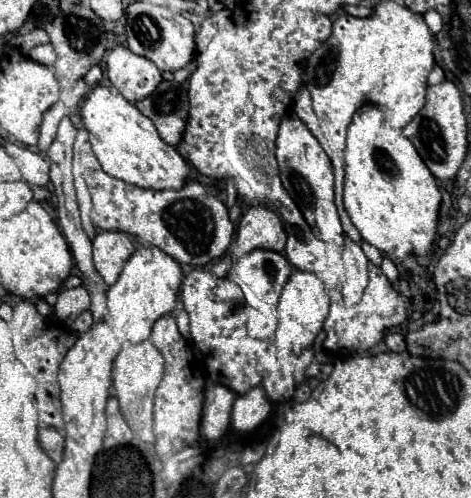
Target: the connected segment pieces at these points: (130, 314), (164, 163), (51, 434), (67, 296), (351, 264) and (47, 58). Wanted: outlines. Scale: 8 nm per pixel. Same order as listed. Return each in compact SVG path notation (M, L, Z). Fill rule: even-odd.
M145 246L137 250L123 266L119 280L107 286L107 324L115 336L125 344L137 344L149 338L153 322L169 314L177 306L177 292L183 280L183 270L175 258L159 250L157 246Z
M95 84L85 98L79 114L85 130L89 132L91 150L109 176L119 178L127 184L155 190L183 186L189 168L179 156L177 148L161 140L155 124L147 116L143 116L131 102L127 102L113 86Z
M41 428L39 440L41 440L41 446L45 448L45 452L53 458L53 462L59 464L63 458L63 452L65 452L65 438L59 434L59 430Z
M77 286L77 288L69 288L69 290L63 290L59 294L59 300L55 304L55 312L61 316L61 318L69 318L69 316L77 316L81 314L83 310L87 310L91 306L91 296L89 292L83 288L83 286Z
M345 238L343 244L343 302L347 306L357 304L361 300L361 294L369 282L367 274L367 264L369 260L365 258L361 246L353 242L351 238Z
M39 44L39 46L35 46L35 48L29 52L29 56L31 56L35 62L41 62L41 64L53 66L57 54L55 54L55 50L53 50L51 44Z

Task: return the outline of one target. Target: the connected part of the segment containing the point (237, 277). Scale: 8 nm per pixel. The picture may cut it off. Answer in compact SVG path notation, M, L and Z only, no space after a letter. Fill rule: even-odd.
M255 248L247 256L241 256L233 264L233 268L229 270L227 278L231 282L235 282L243 290L245 300L247 300L249 306L263 310L263 308L275 308L275 304L277 304L277 300L281 296L281 290L283 290L287 278L291 276L291 272L293 272L293 266L291 266L291 262L281 252L273 252L273 250L265 250L265 248Z

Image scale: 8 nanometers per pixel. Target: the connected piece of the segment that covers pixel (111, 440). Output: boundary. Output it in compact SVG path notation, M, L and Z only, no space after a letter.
M115 396L109 398L107 402L107 438L105 446L115 446L115 444L127 444L131 442L133 432L129 424L125 422L125 416L121 414L119 400Z

